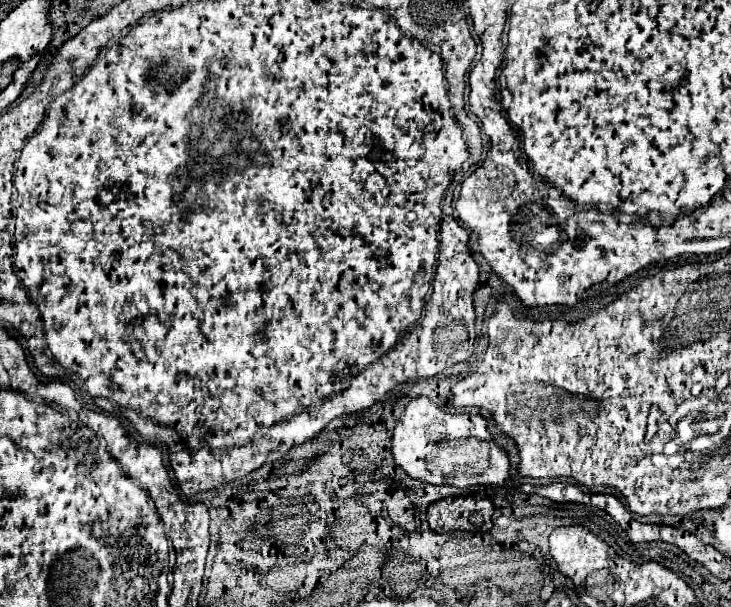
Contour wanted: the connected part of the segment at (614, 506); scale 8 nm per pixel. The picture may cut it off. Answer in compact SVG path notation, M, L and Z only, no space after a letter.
M607 502L607 508L605 508L617 522L621 522L621 520L625 520L625 518L629 518L631 522L635 522L633 518L631 518L631 514L629 514L629 510L621 504L621 502Z

